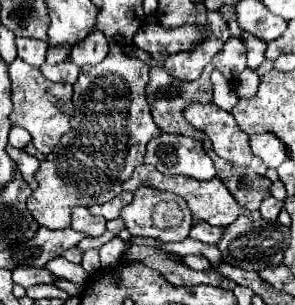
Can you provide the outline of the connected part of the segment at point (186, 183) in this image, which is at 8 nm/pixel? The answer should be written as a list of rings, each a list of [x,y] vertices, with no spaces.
[[[141,164],[139,168],[135,168],[133,176],[129,180],[125,180],[125,190],[137,190],[139,186],[153,186],[153,188],[159,188],[159,190],[167,190],[167,192],[175,192],[179,194],[191,208],[193,212],[193,222],[209,222],[211,226],[229,226],[233,220],[237,220],[239,214],[247,214],[251,218],[257,218],[257,212],[249,212],[245,208],[241,208],[233,196],[229,194],[229,190],[225,188],[223,180],[221,178],[213,178],[209,182],[199,182],[199,180],[191,180],[189,176],[165,176],[161,172],[157,172],[153,166],[149,164]]]

